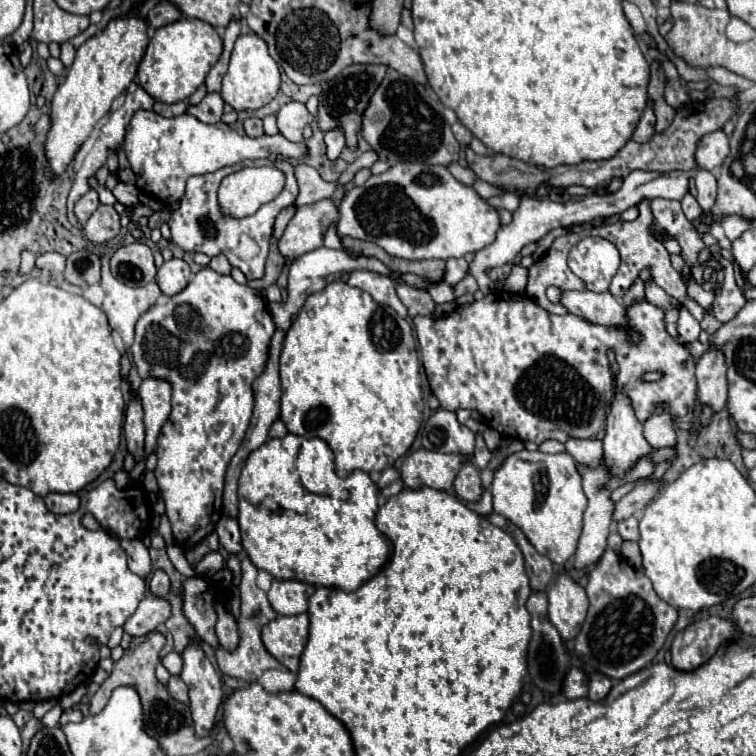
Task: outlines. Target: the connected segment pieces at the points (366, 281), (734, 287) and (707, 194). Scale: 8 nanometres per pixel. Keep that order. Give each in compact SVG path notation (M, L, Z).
M351 272L349 274L349 280L347 280L349 286L355 286L355 288L361 288L365 292L371 294L371 298L377 302L377 304L383 304L383 306L389 306L393 308L399 316L407 316L407 308L403 306L403 302L399 300L399 296L395 294L395 282L387 276L379 276L375 272Z
M715 254L710 260L711 259L721 263L725 269L723 288L721 288L721 292L717 294L715 302L713 302L713 316L725 324L725 322L729 322L729 320L747 304L747 298L743 296L743 290L741 290L739 284L735 282L732 263L721 254Z
M699 168L695 182L697 182L697 202L701 204L703 212L709 212L711 206L715 204L715 196L717 196L717 180L709 170Z

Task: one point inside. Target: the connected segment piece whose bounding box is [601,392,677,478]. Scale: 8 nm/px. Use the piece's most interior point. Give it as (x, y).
(624, 443)

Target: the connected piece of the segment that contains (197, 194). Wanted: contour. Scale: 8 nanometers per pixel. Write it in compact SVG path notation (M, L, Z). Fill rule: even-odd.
M245 160L245 162L239 162L239 164L233 164L233 166L225 166L217 172L211 172L211 174L203 174L203 176L191 176L187 180L187 192L185 196L181 198L181 204L179 208L171 214L171 220L169 220L169 228L171 228L171 240L173 244L181 246L185 252L189 254L195 254L195 252L203 252L207 256L217 256L217 254L225 254L231 262L231 266L237 266L243 270L243 274L247 276L247 280L257 280L263 276L263 268L265 268L265 260L267 260L267 252L269 252L269 238L273 234L273 224L275 224L275 218L277 214L295 204L297 200L297 194L299 194L299 186L297 186L297 180L293 176L293 166L285 160L275 160L273 166L279 168L283 174L285 174L285 188L283 192L263 204L257 214L249 216L249 218L225 218L221 216L219 212L219 204L217 204L217 188L221 184L221 180L229 174L229 172L237 172L241 168L247 168L247 166L255 166L255 162L251 160ZM247 234L251 240L255 240L255 244L259 246L259 254L255 254L253 258L241 258L235 254L235 250L239 248L241 244L241 236Z

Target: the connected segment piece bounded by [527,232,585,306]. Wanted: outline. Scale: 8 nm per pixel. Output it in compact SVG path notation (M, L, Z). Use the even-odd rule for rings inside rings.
M577 232L559 236L551 248L529 268L527 296L539 306L547 304L547 286L557 286L561 290L584 290L585 284L568 266L571 246L577 244Z

